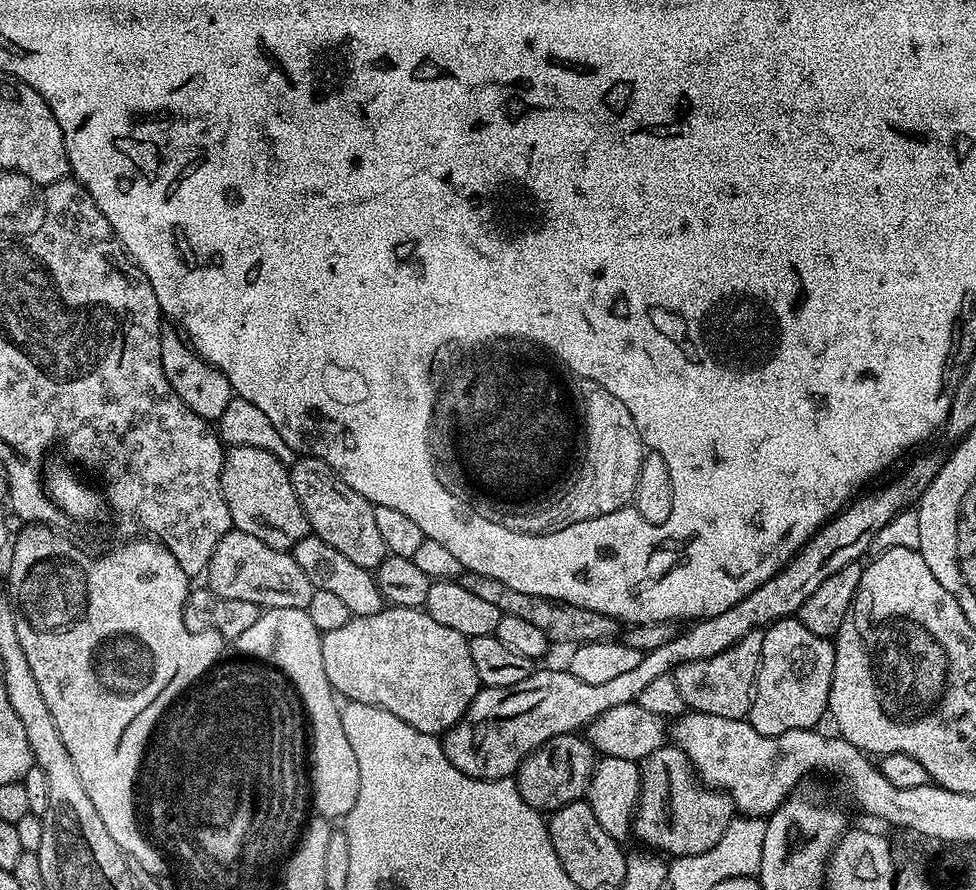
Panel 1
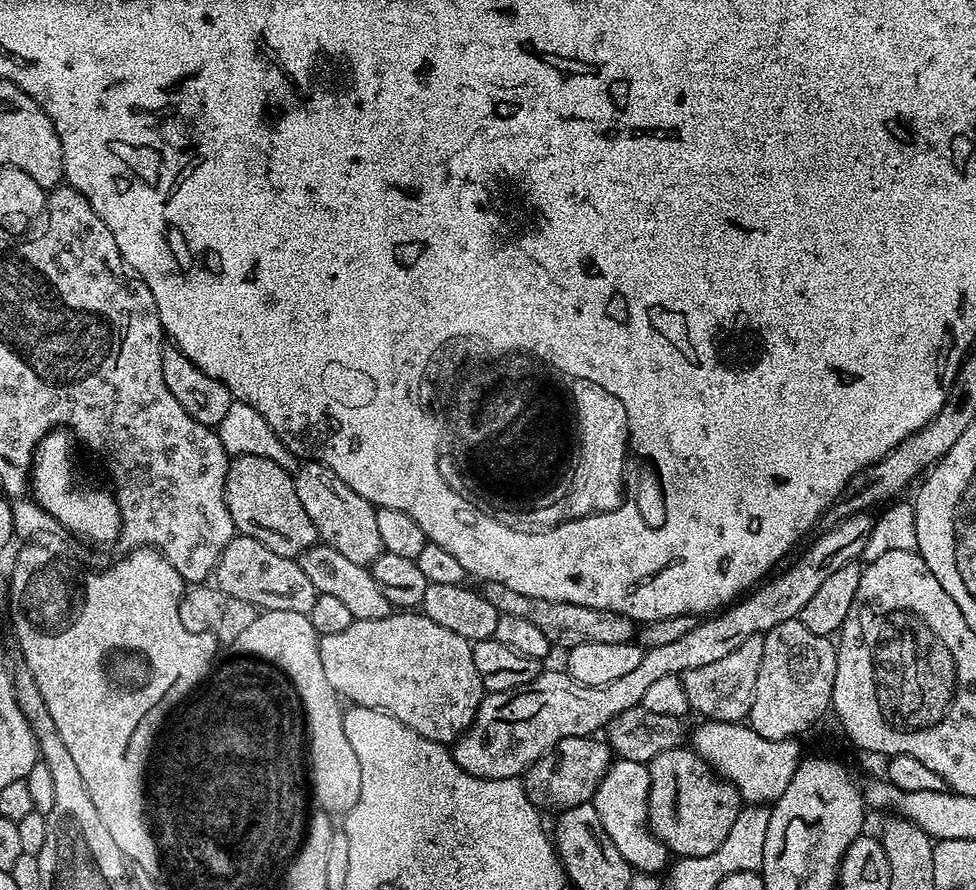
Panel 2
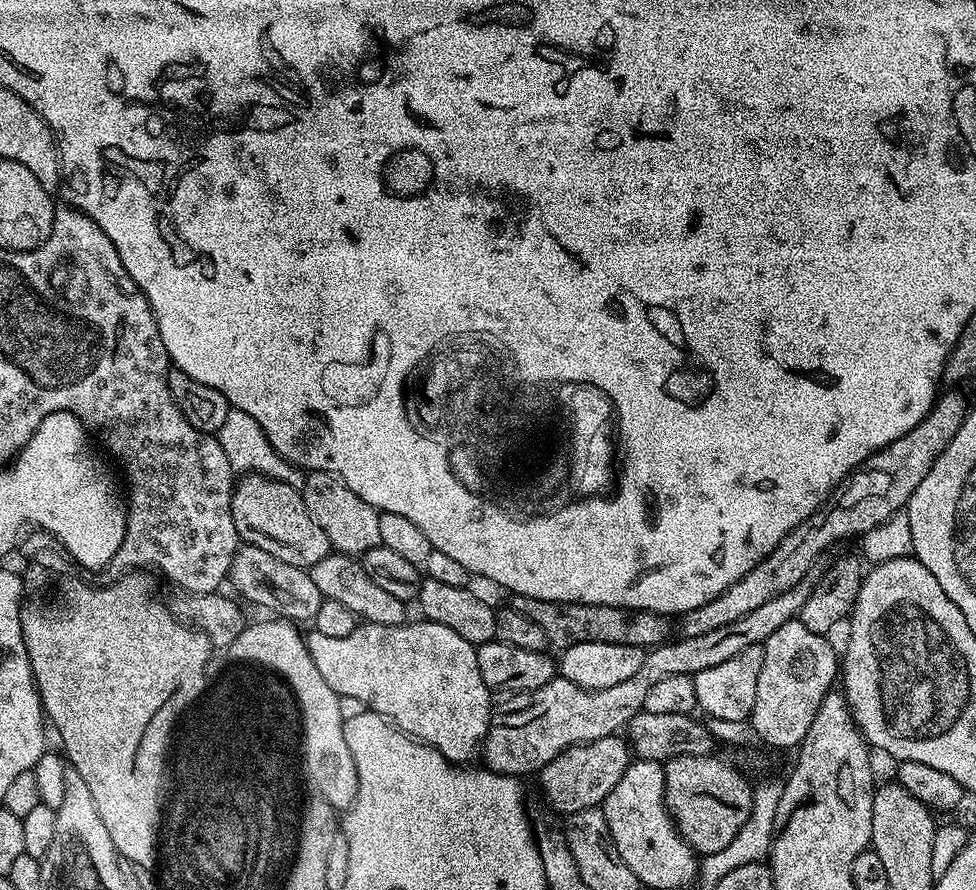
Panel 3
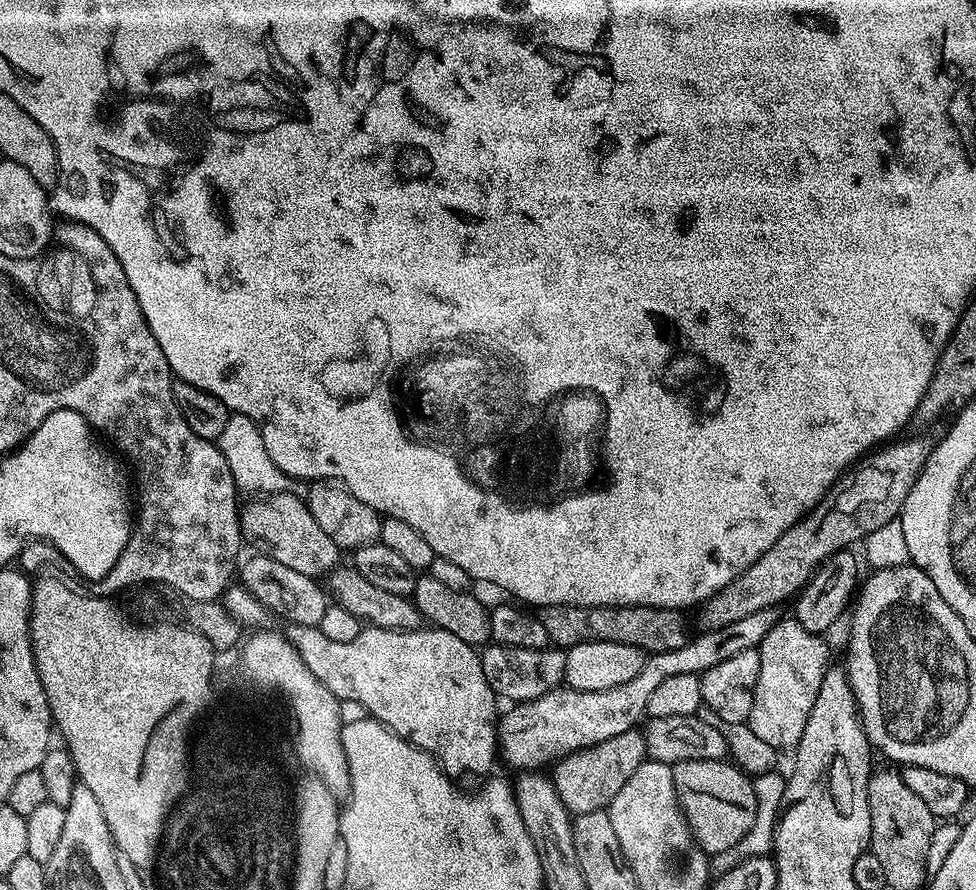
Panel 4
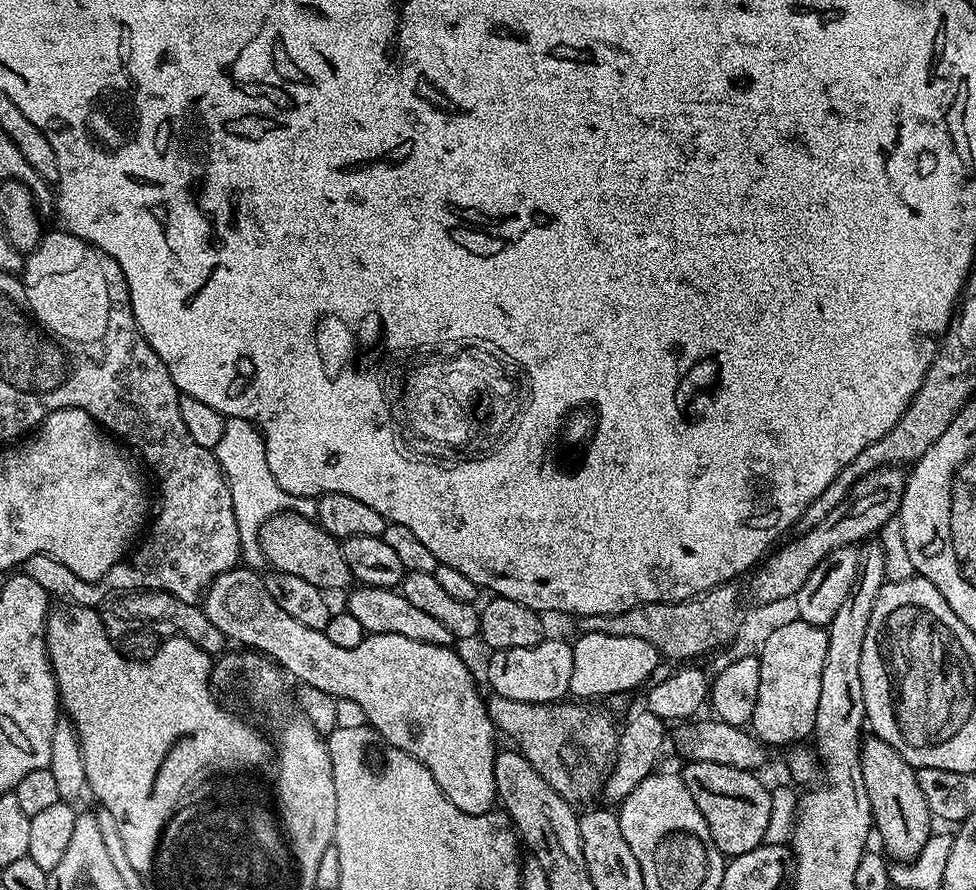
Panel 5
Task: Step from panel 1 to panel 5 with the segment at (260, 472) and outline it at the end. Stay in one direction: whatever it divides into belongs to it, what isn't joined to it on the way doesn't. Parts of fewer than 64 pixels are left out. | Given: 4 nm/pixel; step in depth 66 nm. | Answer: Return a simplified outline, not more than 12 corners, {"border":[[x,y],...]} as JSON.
{"border":[[291,510],[260,528],[277,572],[318,586],[353,583],[341,541]]}

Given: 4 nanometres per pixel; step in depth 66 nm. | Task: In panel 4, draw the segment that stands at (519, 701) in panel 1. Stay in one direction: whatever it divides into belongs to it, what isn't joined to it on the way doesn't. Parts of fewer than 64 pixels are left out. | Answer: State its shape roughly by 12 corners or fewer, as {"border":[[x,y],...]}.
{"border":[[775,611],[653,652],[610,690],[567,686],[498,720],[498,752],[540,770],[645,719],[670,674],[759,649]]}

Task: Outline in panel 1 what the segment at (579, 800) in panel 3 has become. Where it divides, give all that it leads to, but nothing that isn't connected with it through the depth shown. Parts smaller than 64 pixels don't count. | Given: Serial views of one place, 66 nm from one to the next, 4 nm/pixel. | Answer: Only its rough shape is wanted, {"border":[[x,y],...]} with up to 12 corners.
{"border":[[567,732],[514,773],[541,814],[584,800],[594,749]]}

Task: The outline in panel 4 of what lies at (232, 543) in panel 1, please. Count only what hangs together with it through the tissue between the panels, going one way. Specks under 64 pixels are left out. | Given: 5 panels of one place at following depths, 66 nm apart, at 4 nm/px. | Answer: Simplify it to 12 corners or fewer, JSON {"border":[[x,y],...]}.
{"border":[[255,554],[238,568],[289,625],[315,628],[330,603],[319,579]]}

